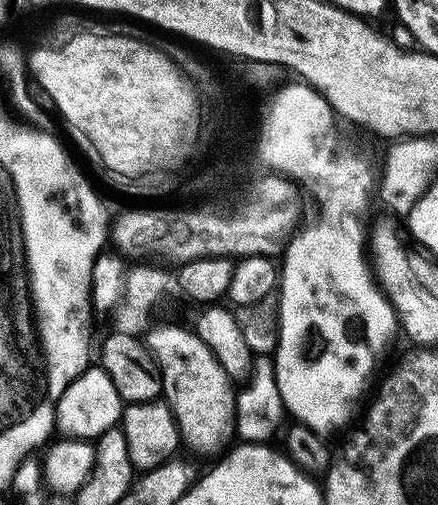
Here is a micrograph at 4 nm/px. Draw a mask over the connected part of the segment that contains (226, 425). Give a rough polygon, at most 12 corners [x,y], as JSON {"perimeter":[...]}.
{"perimeter":[[148,328],[182,444],[226,450],[237,389],[190,328]]}

